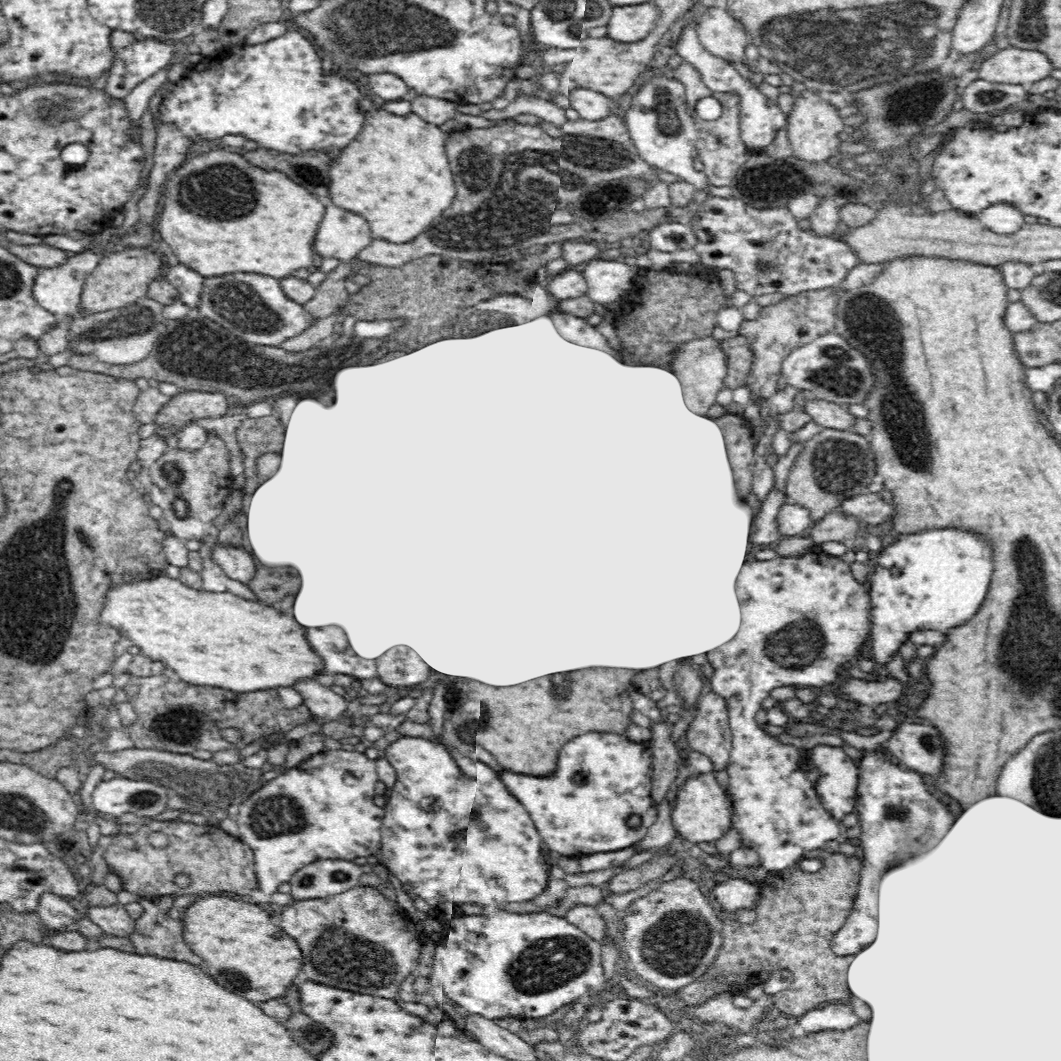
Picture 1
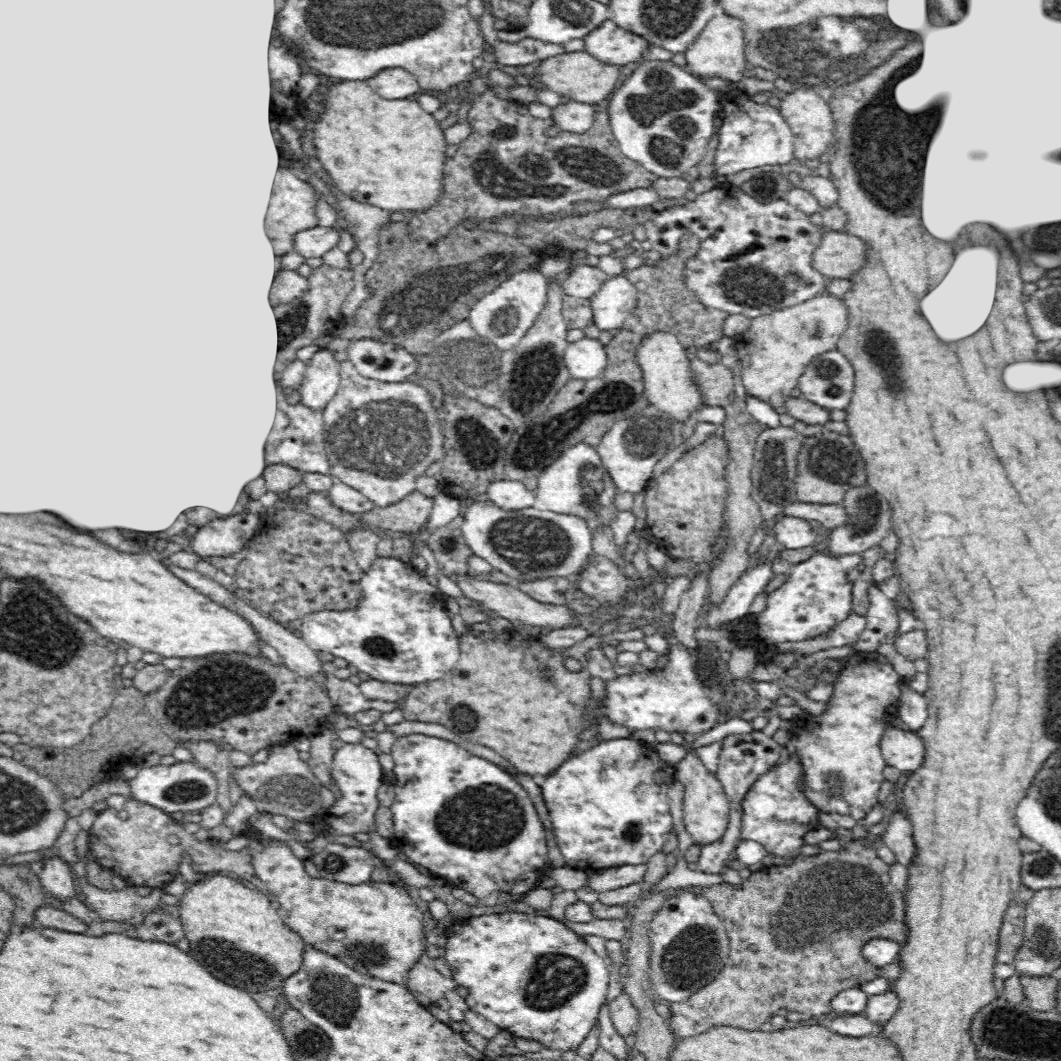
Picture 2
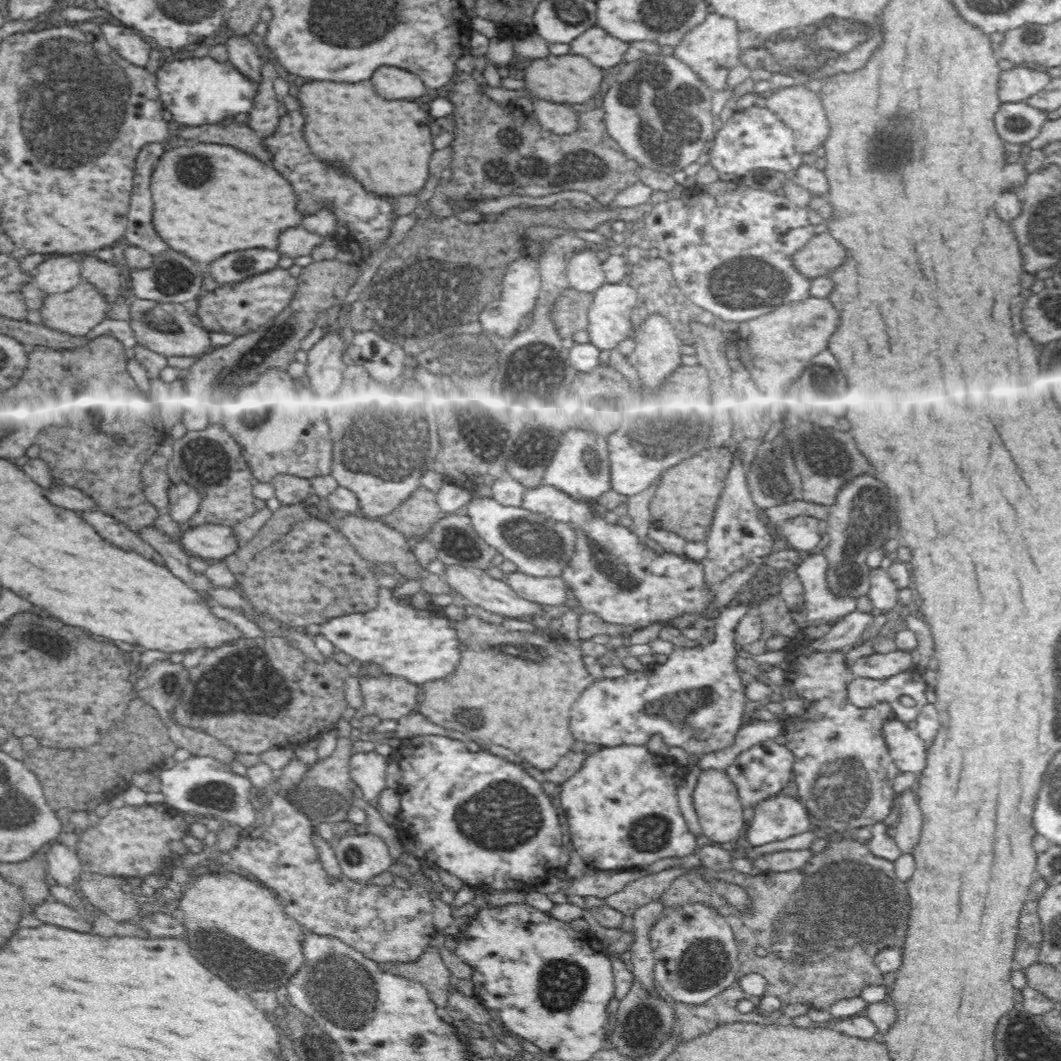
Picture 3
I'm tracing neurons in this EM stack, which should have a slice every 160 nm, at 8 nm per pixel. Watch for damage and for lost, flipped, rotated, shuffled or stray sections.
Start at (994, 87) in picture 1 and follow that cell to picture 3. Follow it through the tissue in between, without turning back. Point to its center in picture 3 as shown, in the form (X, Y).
(1020, 123)

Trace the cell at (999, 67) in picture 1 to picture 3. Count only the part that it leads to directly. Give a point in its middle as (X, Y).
(1017, 84)

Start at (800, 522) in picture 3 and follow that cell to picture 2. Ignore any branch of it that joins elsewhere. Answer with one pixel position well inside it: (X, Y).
(794, 533)

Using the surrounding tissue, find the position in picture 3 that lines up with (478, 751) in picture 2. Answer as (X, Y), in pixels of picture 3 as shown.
(482, 751)

